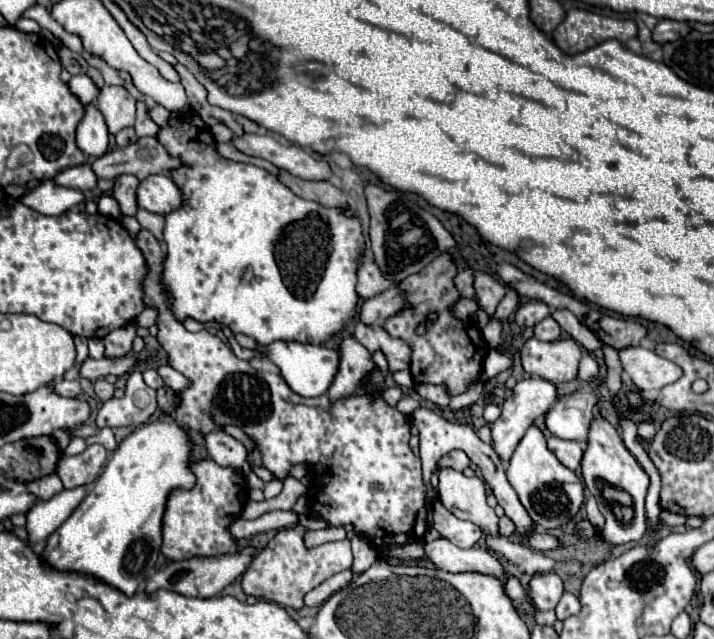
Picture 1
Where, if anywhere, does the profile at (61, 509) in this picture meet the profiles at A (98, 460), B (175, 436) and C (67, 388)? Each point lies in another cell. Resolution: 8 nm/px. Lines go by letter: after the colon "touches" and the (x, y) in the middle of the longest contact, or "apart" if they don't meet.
A: touches (76, 486)
B: touches (70, 514)
C: apart

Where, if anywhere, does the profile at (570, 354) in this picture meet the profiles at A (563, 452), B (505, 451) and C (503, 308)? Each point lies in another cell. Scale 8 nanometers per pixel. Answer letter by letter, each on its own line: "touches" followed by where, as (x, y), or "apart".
A: apart
B: touches (544, 378)
C: apart

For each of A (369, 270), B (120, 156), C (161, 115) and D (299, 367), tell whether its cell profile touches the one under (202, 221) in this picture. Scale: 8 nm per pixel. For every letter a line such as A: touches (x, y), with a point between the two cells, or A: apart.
A: touches (356, 276)
B: touches (171, 156)
C: touches (169, 121)
D: touches (275, 341)

